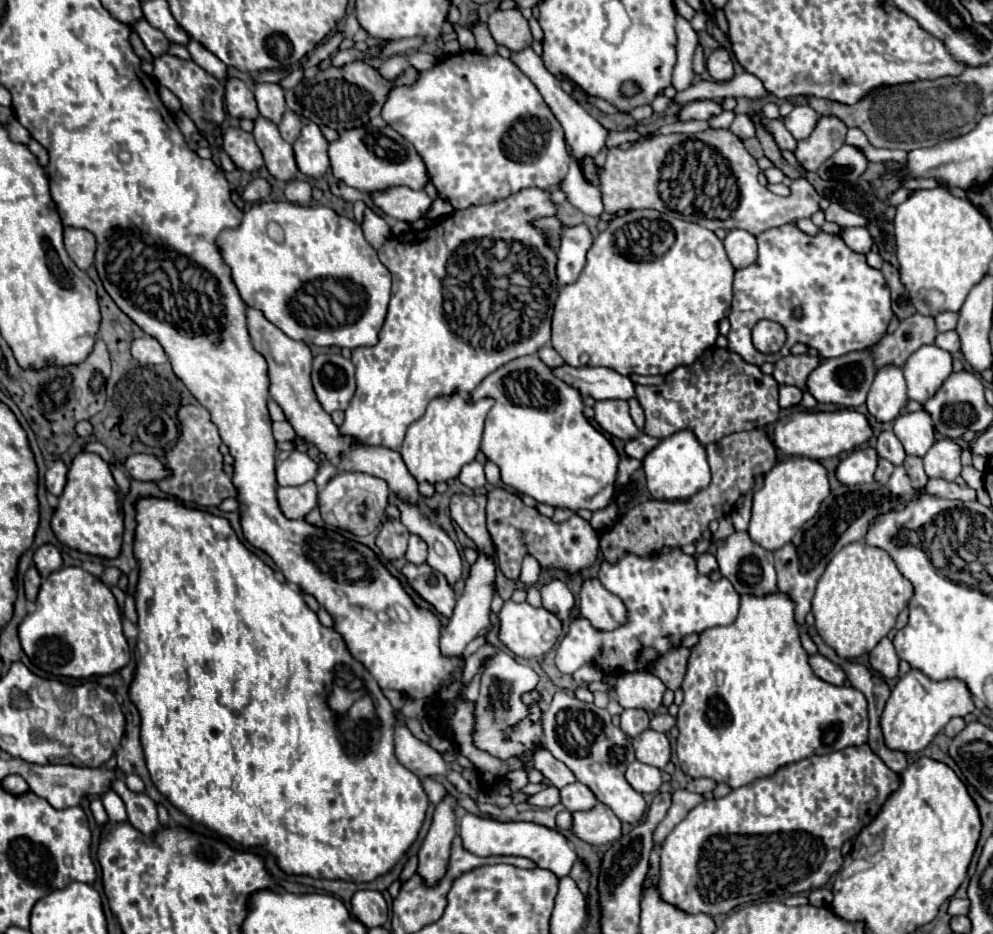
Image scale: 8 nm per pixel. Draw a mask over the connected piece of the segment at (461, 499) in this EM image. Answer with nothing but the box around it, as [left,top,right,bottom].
[451,495,495,559]

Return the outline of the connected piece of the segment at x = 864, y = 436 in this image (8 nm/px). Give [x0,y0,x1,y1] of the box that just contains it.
[775,409,873,459]

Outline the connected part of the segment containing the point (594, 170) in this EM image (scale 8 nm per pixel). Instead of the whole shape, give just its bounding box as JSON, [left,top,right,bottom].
[581,157,603,183]

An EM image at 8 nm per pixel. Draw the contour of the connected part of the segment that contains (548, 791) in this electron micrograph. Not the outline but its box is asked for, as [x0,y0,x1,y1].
[525,785,559,809]

